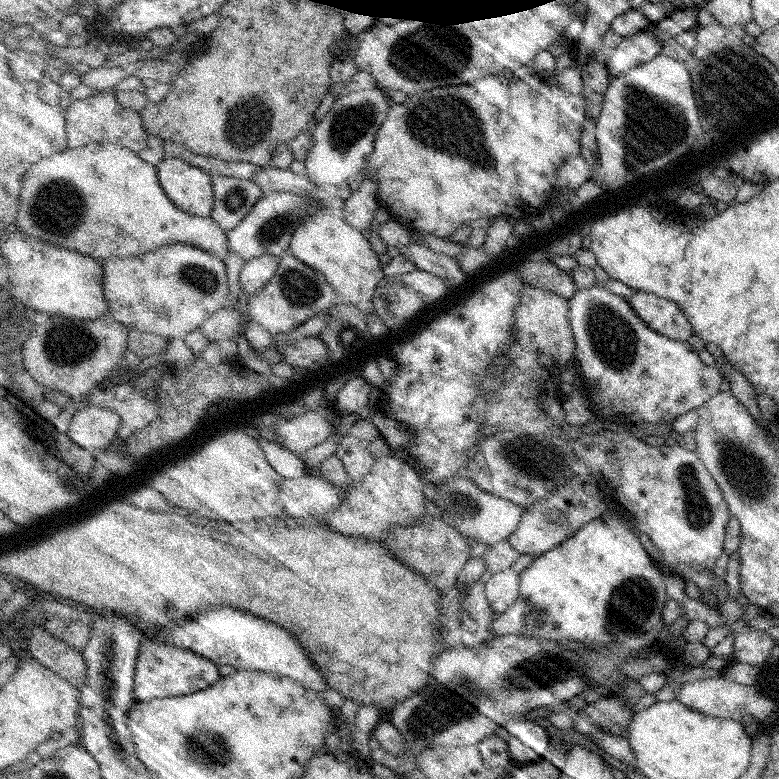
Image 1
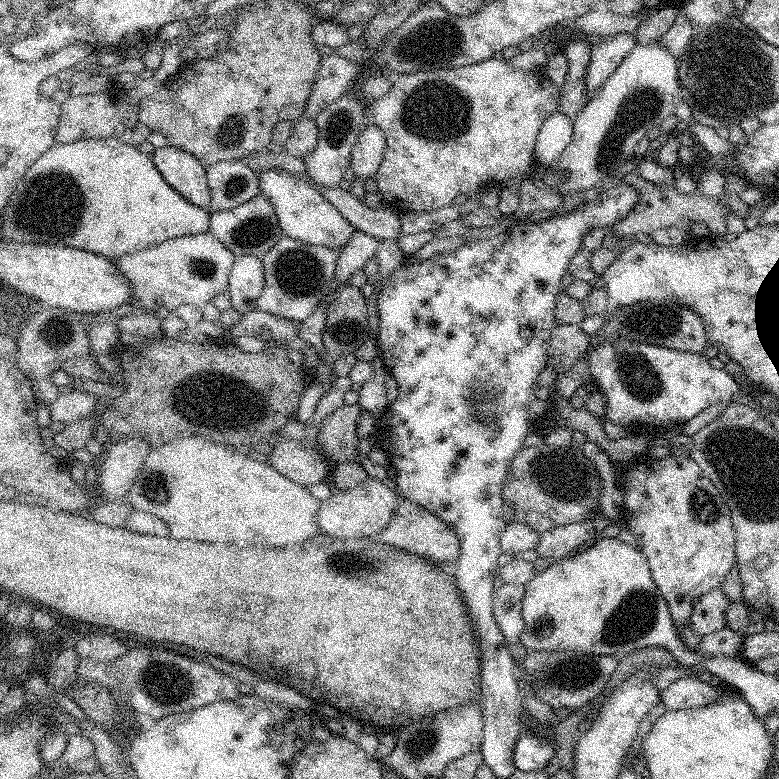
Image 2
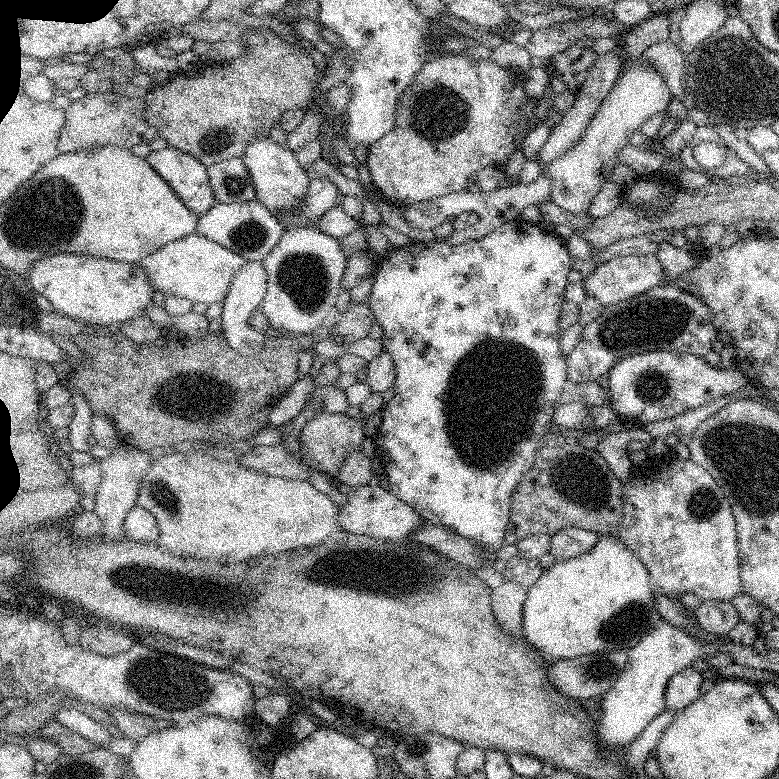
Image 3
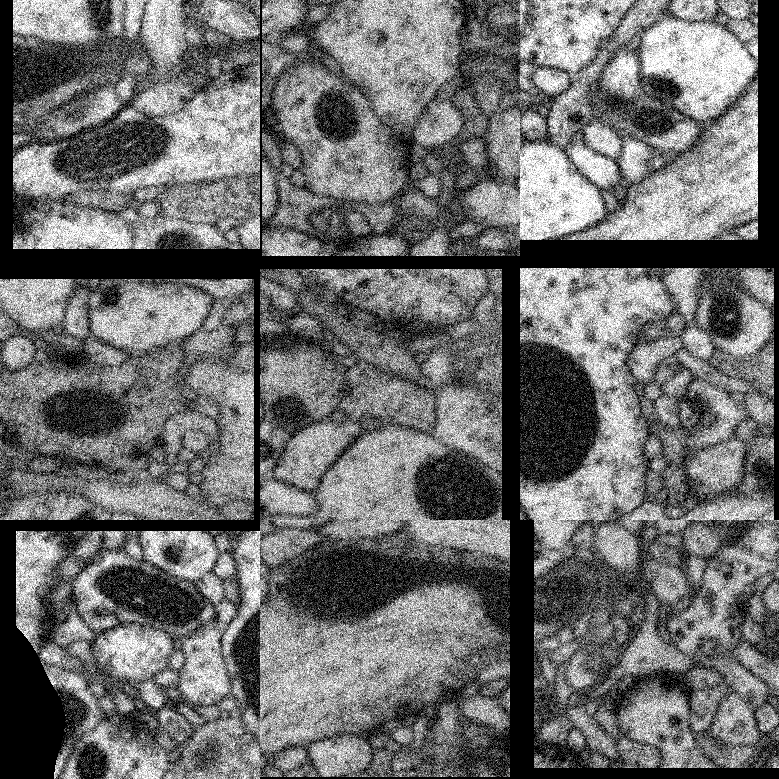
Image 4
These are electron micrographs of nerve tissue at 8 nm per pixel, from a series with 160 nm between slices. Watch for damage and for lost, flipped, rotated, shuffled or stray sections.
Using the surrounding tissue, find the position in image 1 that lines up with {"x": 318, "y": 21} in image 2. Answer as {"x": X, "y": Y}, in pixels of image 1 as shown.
{"x": 322, "y": 29}

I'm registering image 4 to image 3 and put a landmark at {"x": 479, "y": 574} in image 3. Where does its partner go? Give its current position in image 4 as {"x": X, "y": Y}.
{"x": 289, "y": 572}

